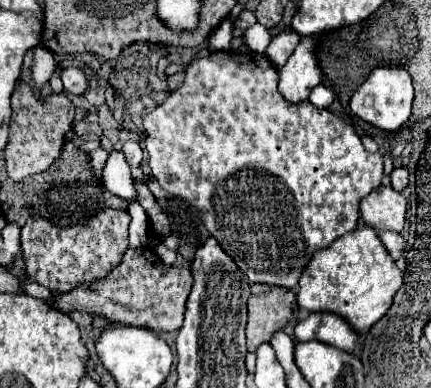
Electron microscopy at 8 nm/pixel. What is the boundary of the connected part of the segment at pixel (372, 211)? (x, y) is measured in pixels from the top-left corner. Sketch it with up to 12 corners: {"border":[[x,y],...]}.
{"border":[[391,186],[361,200],[375,230],[401,232],[407,200]]}

